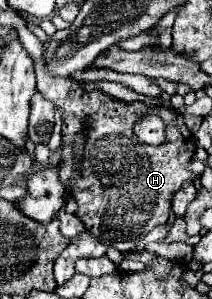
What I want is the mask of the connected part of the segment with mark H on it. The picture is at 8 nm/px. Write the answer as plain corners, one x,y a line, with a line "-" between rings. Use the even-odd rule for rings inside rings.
20,22
16,26
18,30
18,40
24,46
24,50
30,54
34,62
34,70
36,74
36,89
44,98
48,98
60,112
62,112
62,148
60,148
60,166
58,166
58,176
60,182
64,186
68,186
72,198
78,204
78,218
86,224
86,230
90,234
94,234
96,238
100,238
100,242
104,242
106,246
112,246
120,252
130,252
136,248
136,242
142,240
150,230
154,230
156,226
162,226
168,222
168,214
170,214
170,202
172,202
172,194
176,190
180,190
180,186
188,180
194,180
196,176
192,172
186,170
188,162
194,158
194,150
196,150
196,138
194,134
186,128
184,118
178,110
172,110
168,106
150,106
144,102
124,102
118,98
112,98
110,94
102,92
102,90
86,90
82,88
80,82
70,80
70,78
52,78
48,72
42,70
42,42
38,40
36,34
32,34
24,22
-
140,112
146,114
160,114
164,118
166,124
166,132
168,132
168,142
164,142
164,146
154,148
148,146
144,142
140,142
136,138
136,134
132,132
132,124
136,122
136,118
140,116
-
76,134
84,134
86,142
84,142
84,154
82,154
82,164
80,168
74,168
74,138
-
108,164
118,164
116,172
108,170

